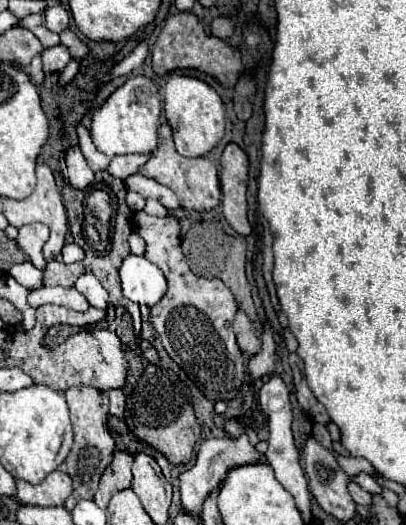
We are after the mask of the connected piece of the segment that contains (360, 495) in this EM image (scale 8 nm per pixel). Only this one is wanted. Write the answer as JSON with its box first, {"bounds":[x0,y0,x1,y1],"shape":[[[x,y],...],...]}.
{"bounds":[348,482,372,504],"shape":[[[350,482],[350,484],[348,484],[348,490],[350,490],[350,496],[352,496],[352,500],[354,500],[356,504],[372,504],[372,494],[366,492],[366,490],[362,490],[358,484]]]}

